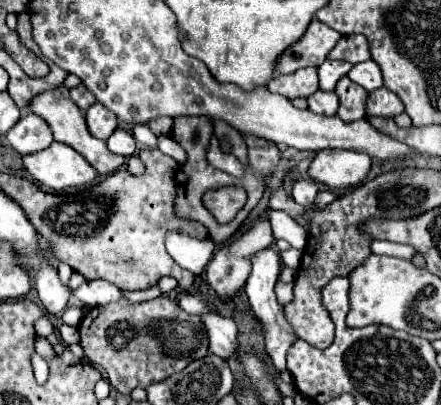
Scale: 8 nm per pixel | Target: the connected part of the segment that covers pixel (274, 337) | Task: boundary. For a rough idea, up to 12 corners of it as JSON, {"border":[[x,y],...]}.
{"border":[[273,248],[253,256],[245,292],[265,330],[265,350],[279,372],[295,332],[273,286],[281,258]]}

